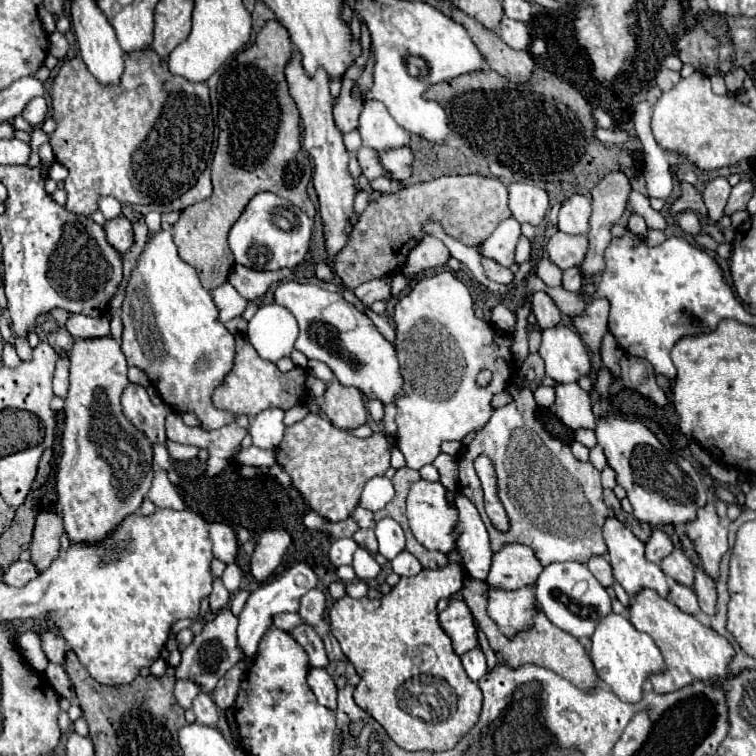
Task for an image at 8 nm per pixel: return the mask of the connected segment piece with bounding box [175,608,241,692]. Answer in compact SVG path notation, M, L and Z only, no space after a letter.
M223 610L219 612L213 620L205 622L203 630L195 636L195 640L183 650L183 658L179 668L175 670L177 678L191 678L197 680L197 684L201 684L203 690L211 692L217 684L217 680L221 676L225 676L225 672L237 662L241 660L241 650L237 648L237 618L231 614L231 610Z

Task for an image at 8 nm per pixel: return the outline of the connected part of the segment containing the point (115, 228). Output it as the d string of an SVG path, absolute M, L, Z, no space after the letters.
M125 216L109 220L107 226L105 226L105 232L107 232L107 242L119 254L125 254L133 246L133 242L135 242L135 238L133 238L133 226L131 226L131 222Z

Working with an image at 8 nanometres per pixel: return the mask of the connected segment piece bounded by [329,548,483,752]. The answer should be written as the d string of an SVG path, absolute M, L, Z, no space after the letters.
M453 548L449 554L451 564L435 570L421 570L413 578L401 578L399 584L389 594L385 594L383 600L355 600L351 596L345 596L341 600L335 600L329 608L331 634L339 640L343 654L361 676L361 682L353 694L357 706L367 710L405 750L451 750L461 740L461 736L467 734L479 720L483 700L481 690L477 684L473 684L473 680L469 680L469 676L465 676L461 658L453 652L451 638L437 622L437 602L441 598L457 594L463 586L463 558L457 548Z

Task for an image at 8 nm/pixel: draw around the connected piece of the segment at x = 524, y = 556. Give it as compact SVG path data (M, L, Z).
M505 544L501 546L499 552L493 554L491 558L491 570L487 576L487 584L489 586L499 586L499 588L523 588L525 584L535 584L537 576L541 574L541 562L537 560L537 556L533 556L533 550L523 546L523 544Z

